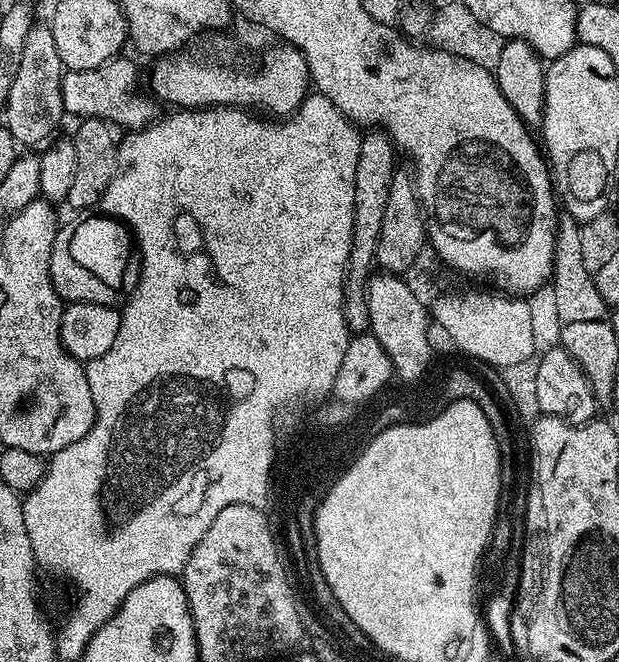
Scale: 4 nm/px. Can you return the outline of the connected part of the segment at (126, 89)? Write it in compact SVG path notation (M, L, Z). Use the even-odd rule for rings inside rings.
M113 59L94 70L65 71L60 87L65 113L69 117L92 117L104 120L109 125L122 126L124 130L142 128L157 119L158 111L156 112L155 108L157 105L147 95L144 97L132 92L136 88L136 68L130 61L124 59Z

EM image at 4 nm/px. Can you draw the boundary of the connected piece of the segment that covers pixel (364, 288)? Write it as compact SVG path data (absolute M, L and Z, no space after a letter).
M368 130L360 137L358 170L354 170L354 214L352 215L352 245L348 255L348 271L344 278L344 323L349 333L359 334L368 328L368 282L374 272L378 233L390 195L392 175L398 167L397 149L380 130Z

